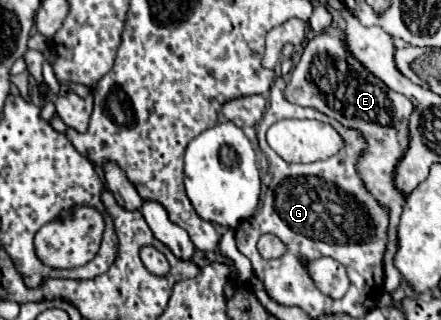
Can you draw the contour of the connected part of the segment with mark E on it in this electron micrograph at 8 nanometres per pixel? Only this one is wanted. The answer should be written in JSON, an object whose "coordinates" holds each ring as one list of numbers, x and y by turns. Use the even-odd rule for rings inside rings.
{"coordinates":[[342,28,336,32,326,32,322,36,316,36,308,42,308,46,302,52,300,62,290,72,288,86,286,86,286,98,294,104,314,108,338,120,346,128,356,128,364,136,366,150,356,160,356,170,366,190,376,198,376,202,382,208,388,210,390,224,386,232,388,244,386,244,386,254,384,254,384,290,394,292,402,282,402,276,394,268,392,258,398,248,396,228,398,228,398,220,400,220,402,206,406,200,394,188,392,174,394,174,394,164,398,164,398,156,406,152,406,144,408,144,406,124,408,124,410,112,414,110,412,102,406,96,394,90,388,90,386,84,382,84,382,80,378,80,364,64,360,64,350,54,348,44,346,44,346,34]]}

